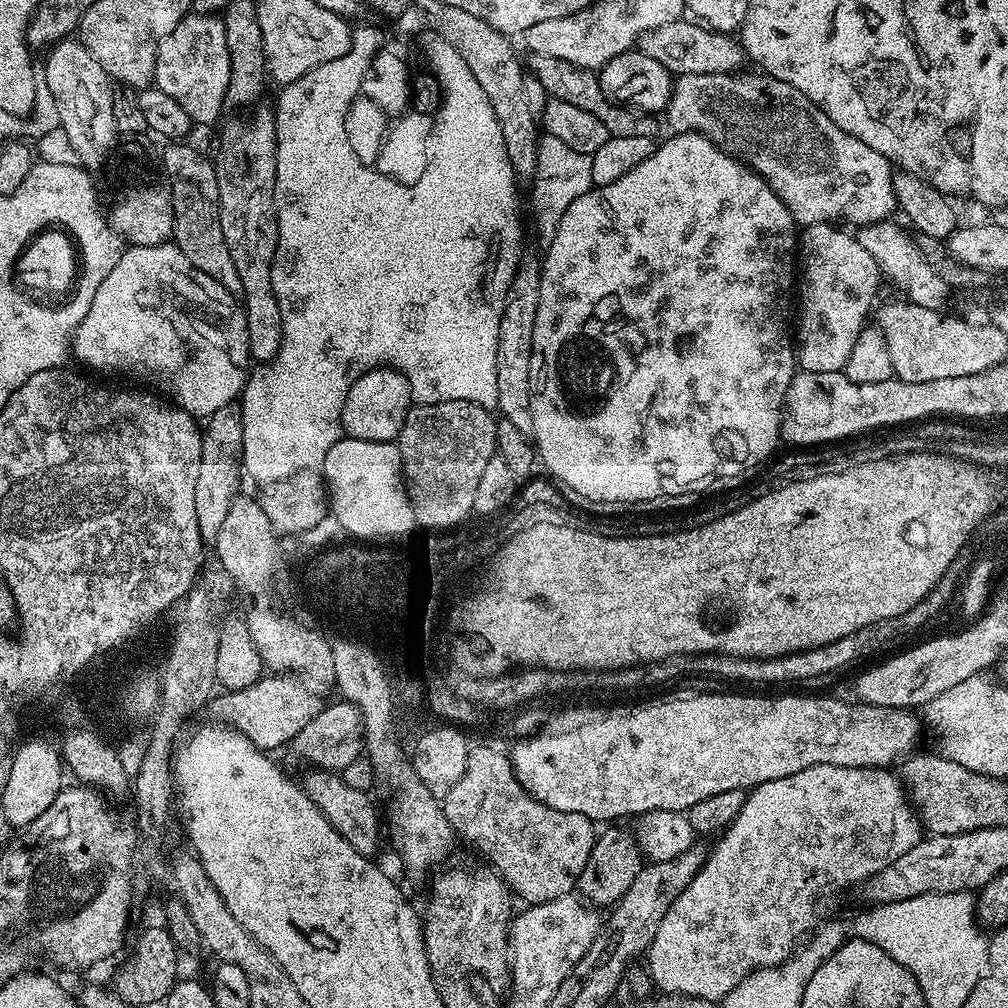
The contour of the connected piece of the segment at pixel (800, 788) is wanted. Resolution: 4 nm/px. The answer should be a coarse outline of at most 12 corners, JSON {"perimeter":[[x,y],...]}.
{"perimeter":[[892,770],[745,795],[646,953],[723,1001],[922,838]]}

